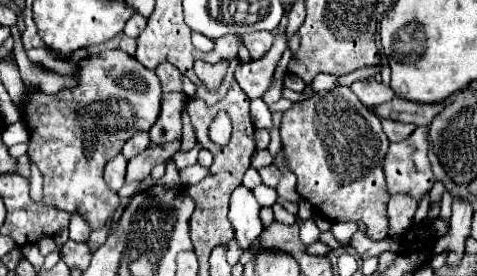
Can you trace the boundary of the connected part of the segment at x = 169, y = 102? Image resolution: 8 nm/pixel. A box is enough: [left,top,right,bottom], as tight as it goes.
[149,91,183,143]

